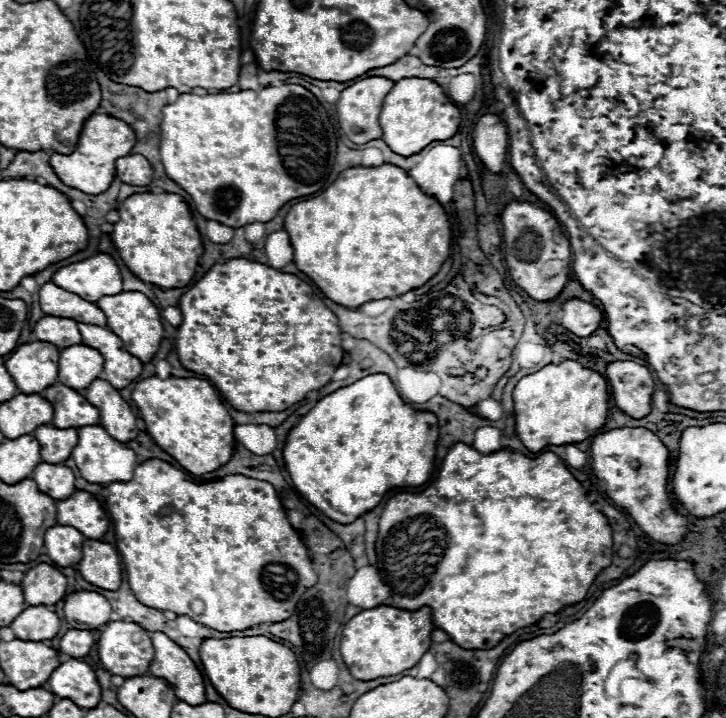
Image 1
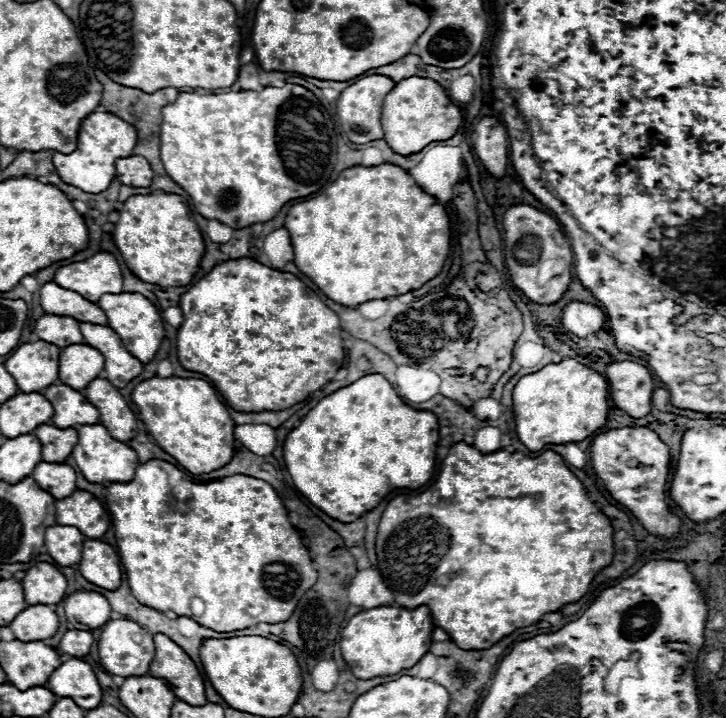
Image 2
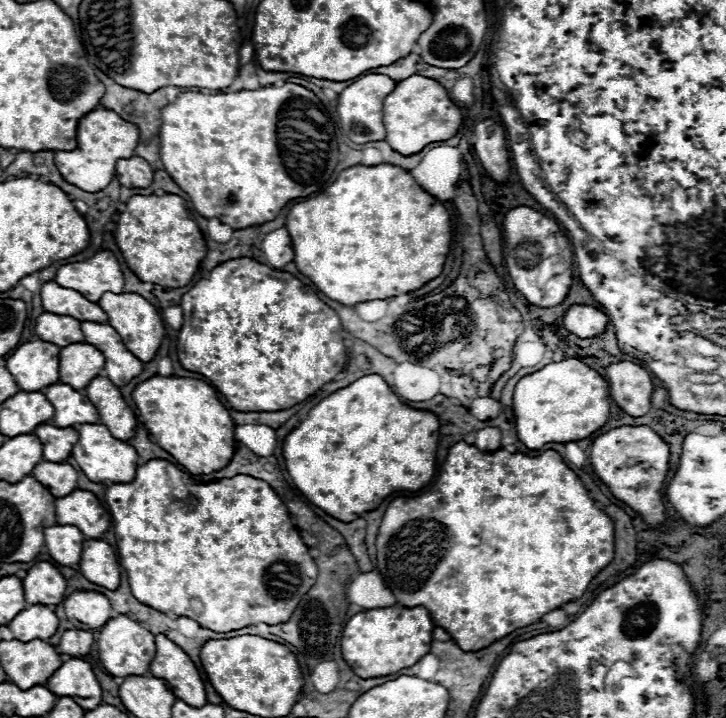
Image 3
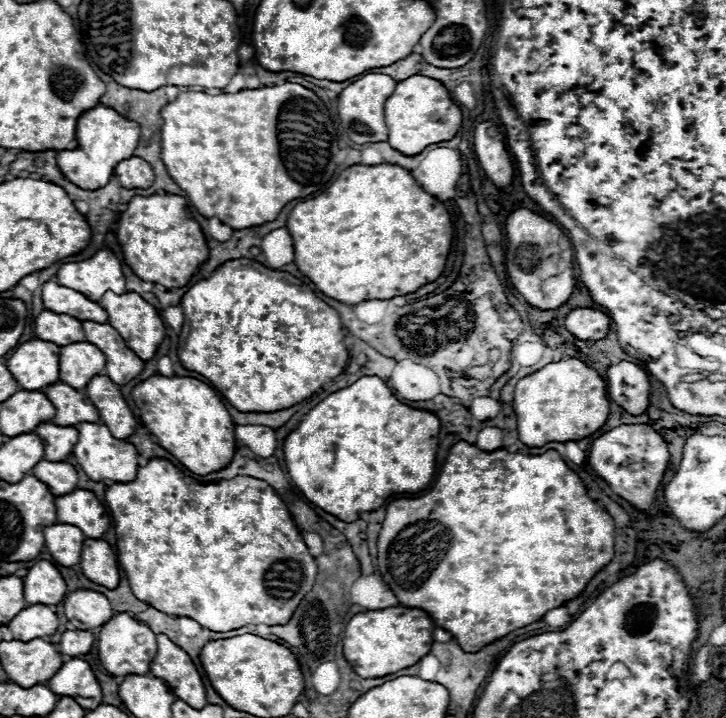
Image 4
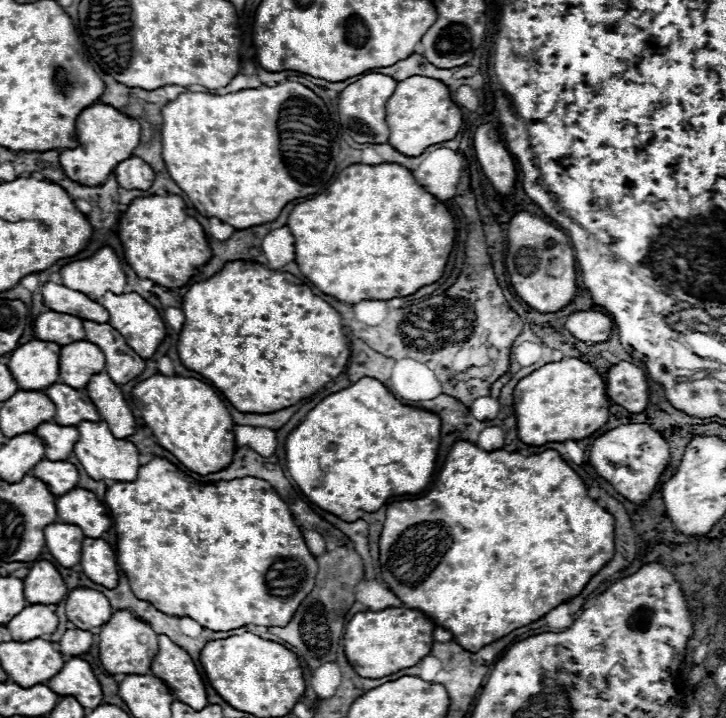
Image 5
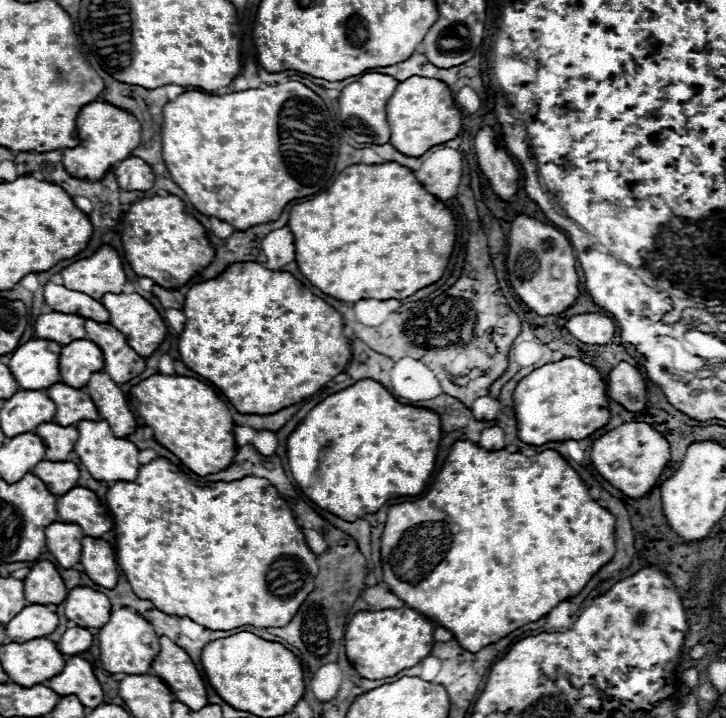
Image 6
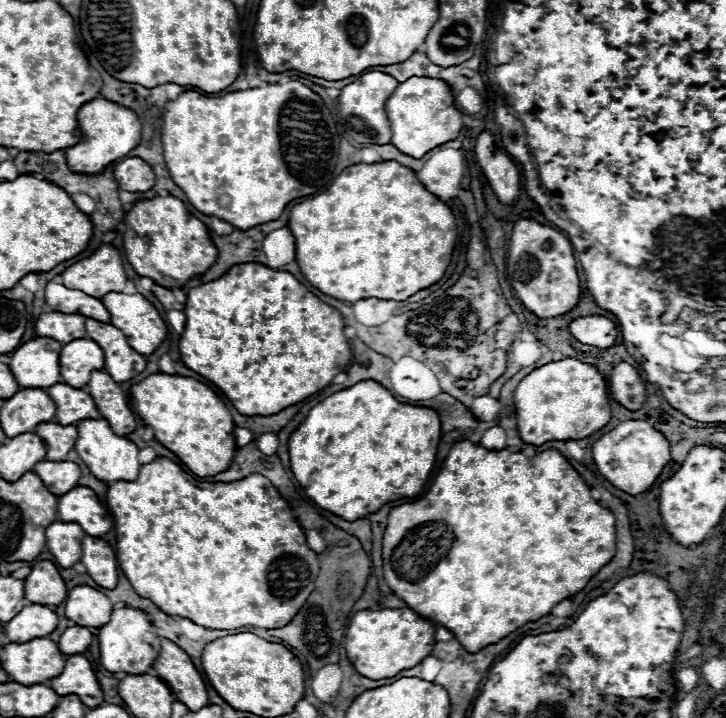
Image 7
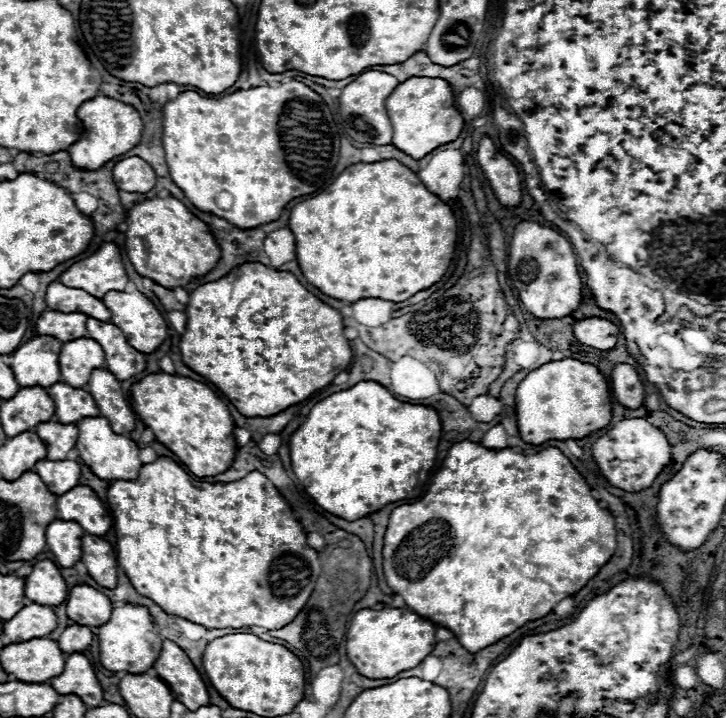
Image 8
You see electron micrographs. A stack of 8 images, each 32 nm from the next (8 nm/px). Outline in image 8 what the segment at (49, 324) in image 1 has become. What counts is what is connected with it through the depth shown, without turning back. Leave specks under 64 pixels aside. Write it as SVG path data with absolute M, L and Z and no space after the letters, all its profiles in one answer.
M46 310L40 314L36 322L36 332L40 336L54 336L62 342L70 342L76 338L86 338L86 320L88 316L84 312L58 312L58 310Z

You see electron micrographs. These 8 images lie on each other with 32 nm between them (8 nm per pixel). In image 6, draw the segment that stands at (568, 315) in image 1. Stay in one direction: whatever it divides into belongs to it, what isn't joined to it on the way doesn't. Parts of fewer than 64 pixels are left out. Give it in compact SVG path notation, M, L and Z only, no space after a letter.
M602 314L572 316L568 320L566 328L580 342L584 342L584 344L598 344L598 346L610 344L612 338L614 338L614 332L616 332L614 322L610 318L606 318L606 316L602 316Z

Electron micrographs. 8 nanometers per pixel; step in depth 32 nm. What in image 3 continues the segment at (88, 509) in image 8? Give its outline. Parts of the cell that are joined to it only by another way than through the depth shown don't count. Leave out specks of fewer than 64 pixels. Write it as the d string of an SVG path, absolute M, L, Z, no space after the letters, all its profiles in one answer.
M76 490L76 492L72 492L72 496L64 496L64 498L56 500L56 522L80 528L80 532L86 538L88 536L100 538L110 528L110 514L108 514L108 510L100 504L100 500L92 492Z

